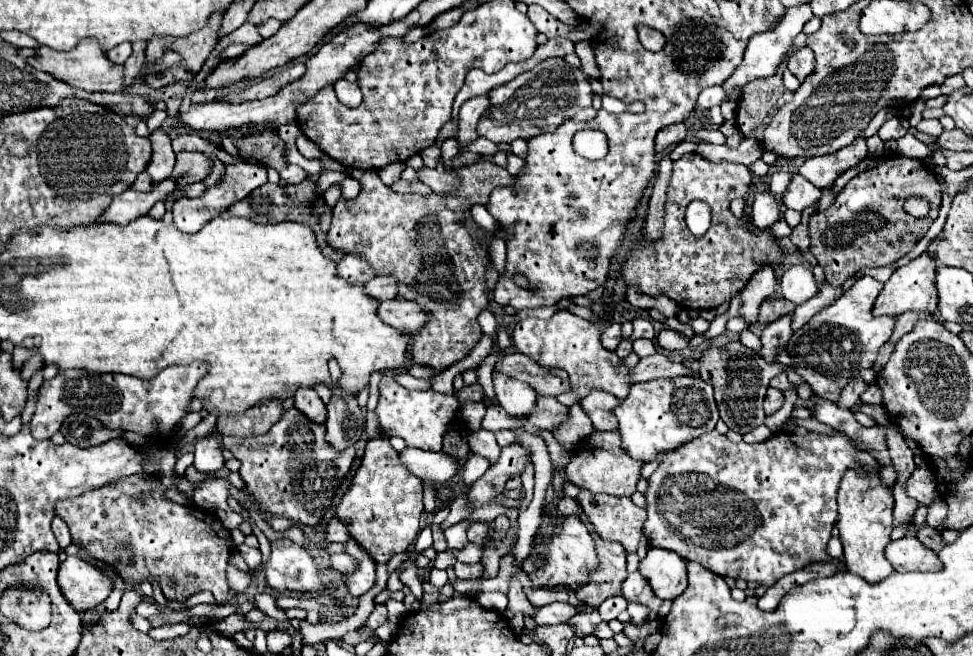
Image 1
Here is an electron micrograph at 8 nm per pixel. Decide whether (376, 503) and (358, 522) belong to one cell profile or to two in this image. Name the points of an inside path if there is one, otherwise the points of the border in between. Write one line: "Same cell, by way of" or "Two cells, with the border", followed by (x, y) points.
Same cell, by way of (367, 507)

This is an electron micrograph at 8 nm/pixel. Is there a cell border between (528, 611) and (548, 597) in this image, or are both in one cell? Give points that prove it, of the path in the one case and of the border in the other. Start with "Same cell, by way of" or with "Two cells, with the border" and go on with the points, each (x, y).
Two cells, with the border (514, 576), (522, 583), (523, 590), (525, 591), (525, 594), (528, 596), (530, 603), (534, 607)

